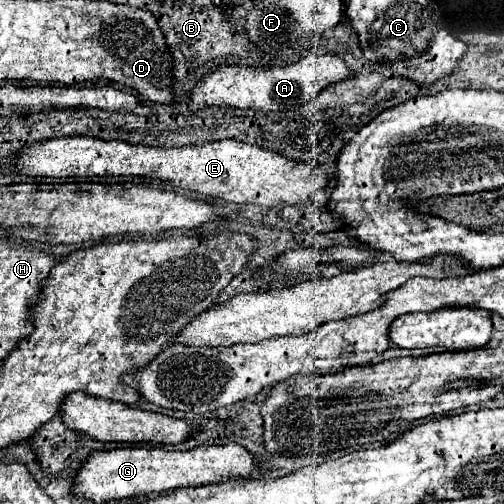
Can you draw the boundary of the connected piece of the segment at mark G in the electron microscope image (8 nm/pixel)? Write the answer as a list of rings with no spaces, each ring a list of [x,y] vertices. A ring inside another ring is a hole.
[[[228,443],[222,447],[196,447],[190,451],[166,451],[160,447],[154,449],[112,449],[96,451],[80,467],[74,481],[74,493],[82,499],[94,503],[104,503],[112,499],[140,497],[148,493],[162,493],[178,487],[198,487],[206,483],[218,483],[228,477],[246,479],[256,467],[256,459],[240,445]]]

